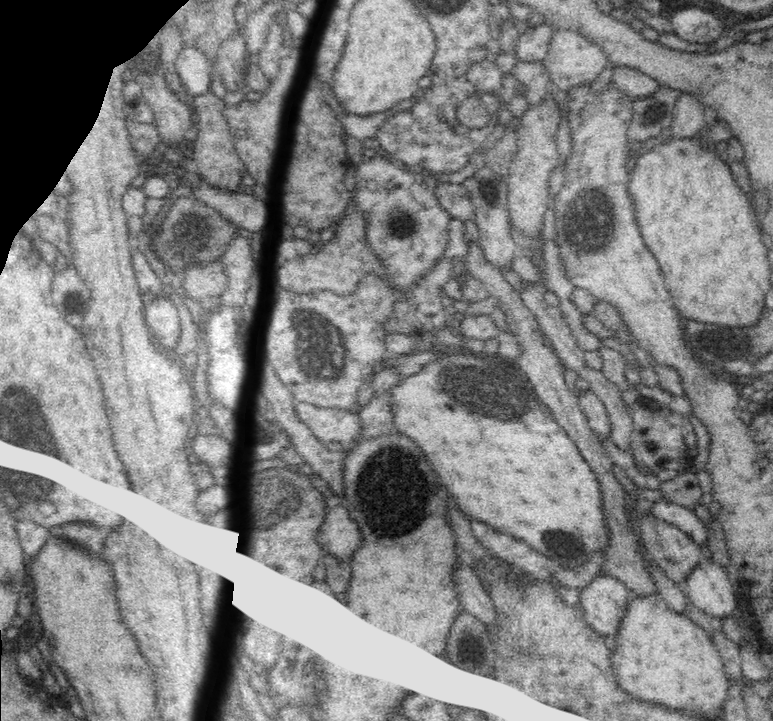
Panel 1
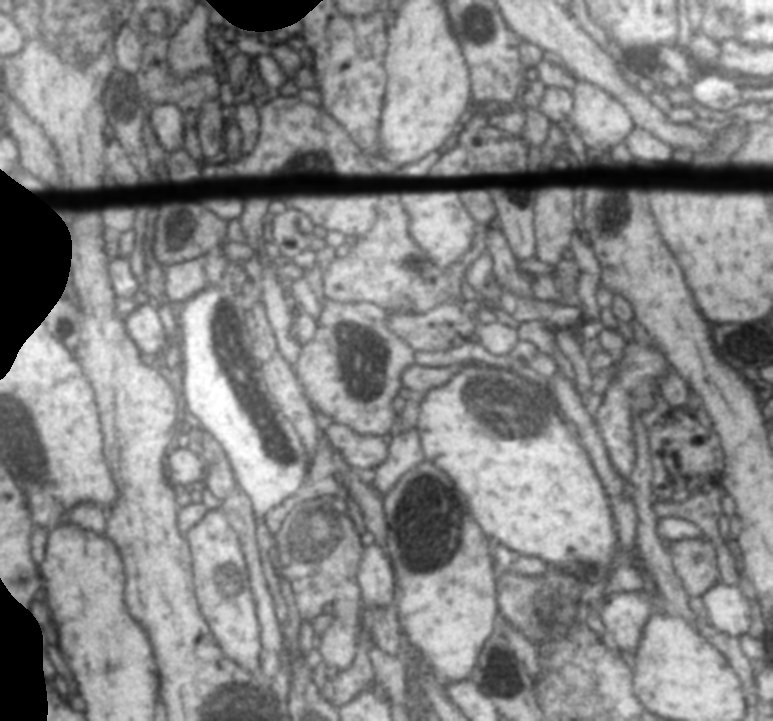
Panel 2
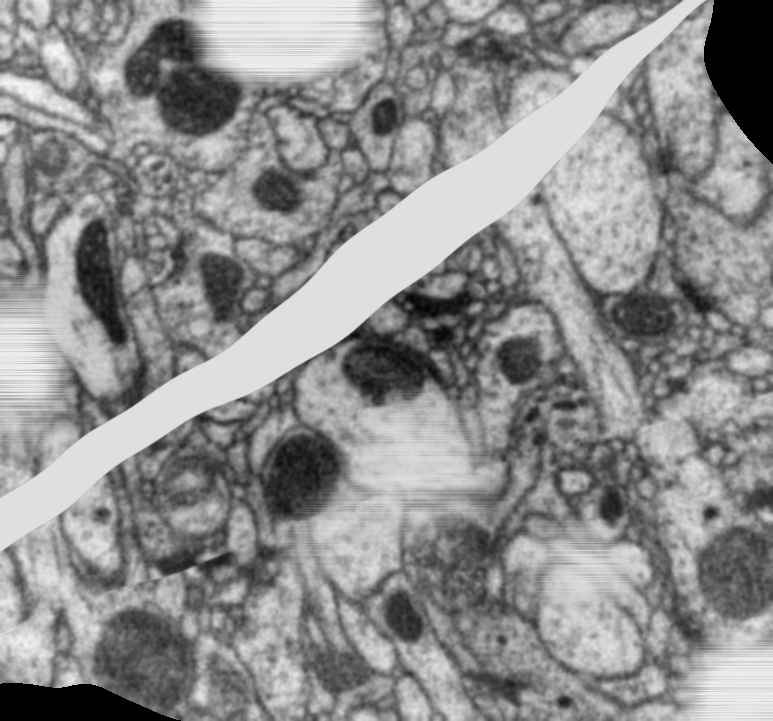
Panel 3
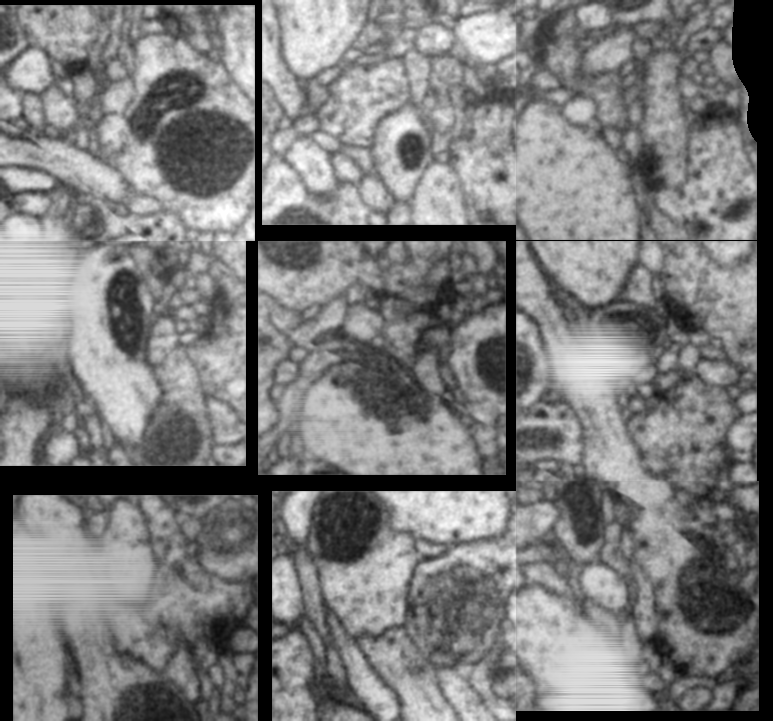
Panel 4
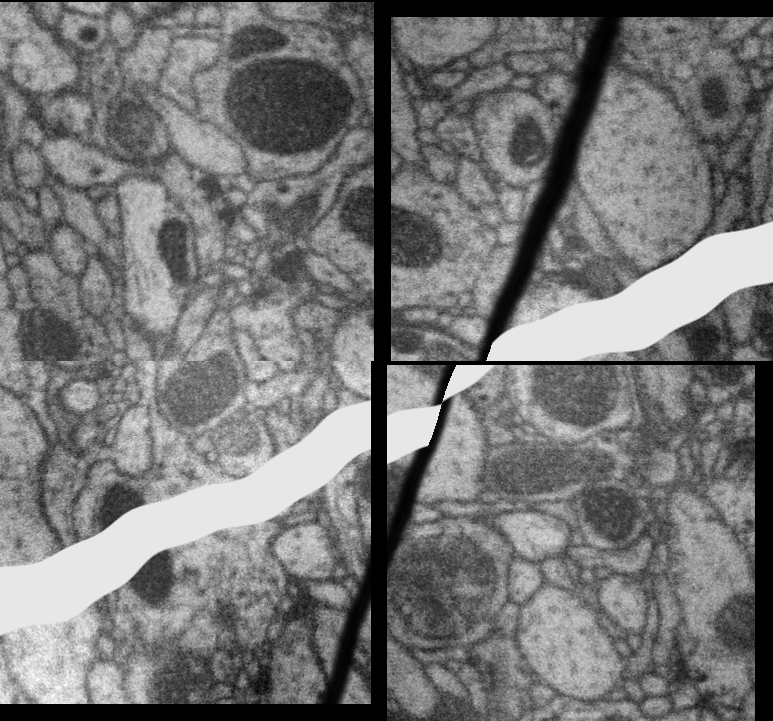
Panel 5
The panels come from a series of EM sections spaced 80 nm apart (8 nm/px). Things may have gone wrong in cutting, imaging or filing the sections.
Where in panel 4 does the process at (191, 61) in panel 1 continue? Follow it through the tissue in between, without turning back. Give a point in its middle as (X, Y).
(32, 72)

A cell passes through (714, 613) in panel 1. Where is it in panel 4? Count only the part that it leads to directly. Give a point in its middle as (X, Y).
(603, 585)

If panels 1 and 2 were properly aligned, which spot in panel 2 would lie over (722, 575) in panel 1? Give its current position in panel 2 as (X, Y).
(743, 596)

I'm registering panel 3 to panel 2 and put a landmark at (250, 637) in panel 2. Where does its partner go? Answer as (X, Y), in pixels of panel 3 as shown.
(119, 578)

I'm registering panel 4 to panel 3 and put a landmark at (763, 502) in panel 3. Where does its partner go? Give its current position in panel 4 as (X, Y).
(707, 504)

